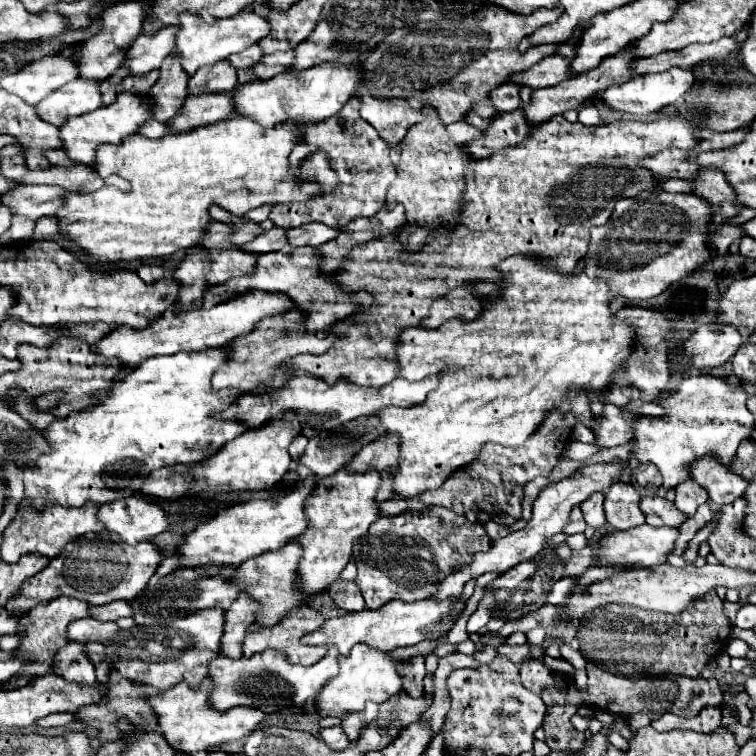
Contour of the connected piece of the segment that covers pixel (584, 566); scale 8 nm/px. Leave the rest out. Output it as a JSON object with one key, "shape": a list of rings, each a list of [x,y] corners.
{"shape":[[[594,546],[574,550],[572,556],[568,558],[570,562],[564,566],[564,576],[578,576],[580,578],[592,566],[592,554],[594,554]]]}

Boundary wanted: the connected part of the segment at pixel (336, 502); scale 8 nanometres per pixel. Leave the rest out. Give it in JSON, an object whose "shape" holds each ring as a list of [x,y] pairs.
{"shape":[[[340,468],[332,476],[318,478],[312,494],[306,500],[304,514],[308,520],[308,526],[304,534],[300,534],[296,540],[302,546],[304,554],[296,570],[296,578],[292,588],[298,594],[304,596],[316,596],[324,590],[328,590],[344,570],[344,566],[352,558],[352,544],[366,534],[366,528],[370,528],[372,522],[376,522],[378,516],[378,504],[374,502],[374,494],[380,486],[382,478],[380,472],[368,470],[366,474],[350,472],[346,468]]]}

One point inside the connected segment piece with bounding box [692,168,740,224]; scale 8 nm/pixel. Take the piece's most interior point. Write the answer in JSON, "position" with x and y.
{"position":[709,184]}

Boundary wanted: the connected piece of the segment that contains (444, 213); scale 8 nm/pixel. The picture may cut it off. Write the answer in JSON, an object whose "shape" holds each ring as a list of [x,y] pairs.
{"shape":[[[466,120],[448,126],[436,126],[428,130],[428,122],[414,124],[408,128],[404,142],[400,144],[402,156],[396,164],[398,178],[386,192],[386,206],[404,202],[406,226],[434,230],[442,222],[452,226],[452,218],[460,212],[460,196],[464,192],[464,170],[472,158],[460,152],[462,144],[480,138],[482,132],[470,126]]]}

